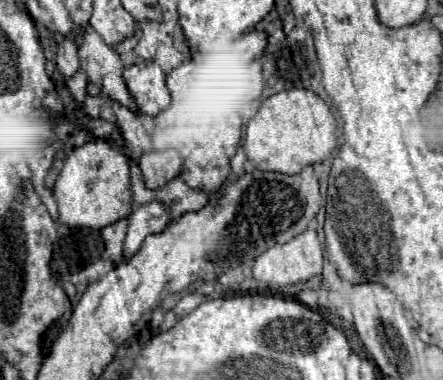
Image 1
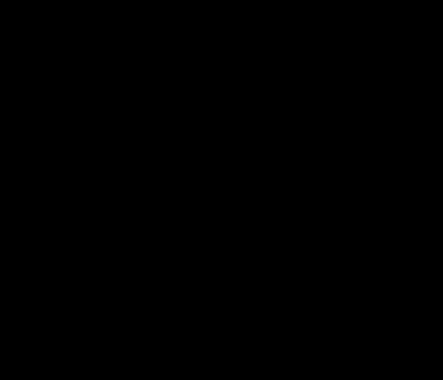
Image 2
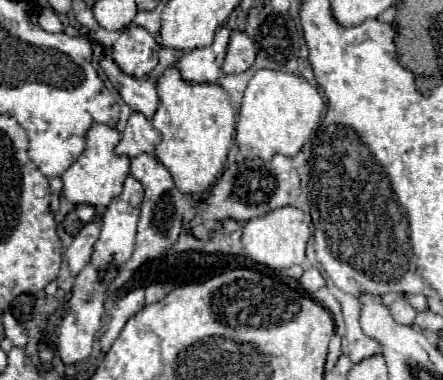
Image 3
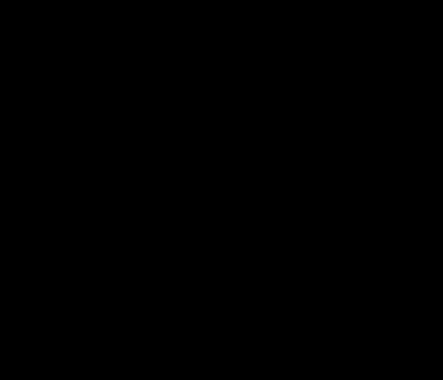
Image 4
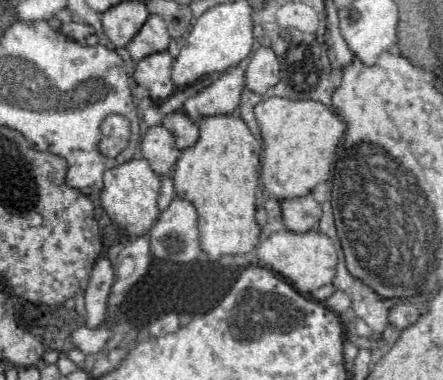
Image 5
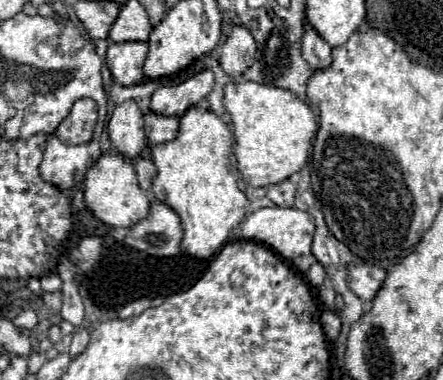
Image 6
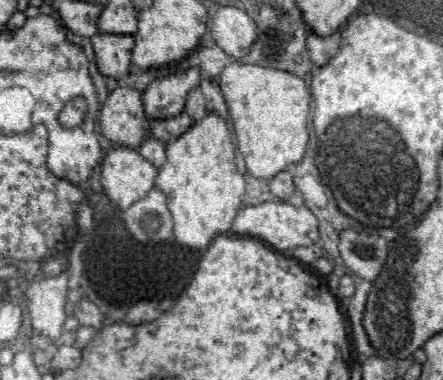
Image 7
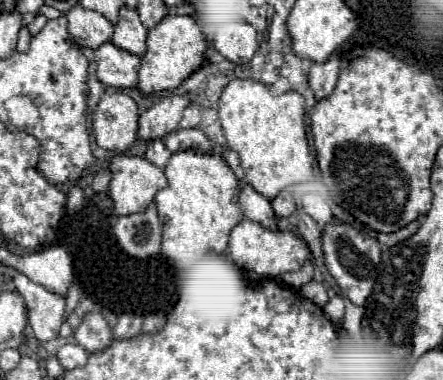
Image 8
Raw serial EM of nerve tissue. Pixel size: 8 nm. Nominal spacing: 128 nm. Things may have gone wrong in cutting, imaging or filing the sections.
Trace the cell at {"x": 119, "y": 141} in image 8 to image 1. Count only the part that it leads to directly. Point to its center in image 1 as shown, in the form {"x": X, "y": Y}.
{"x": 160, "y": 167}

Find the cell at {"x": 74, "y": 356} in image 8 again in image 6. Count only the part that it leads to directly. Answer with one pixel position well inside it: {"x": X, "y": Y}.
{"x": 54, "y": 370}

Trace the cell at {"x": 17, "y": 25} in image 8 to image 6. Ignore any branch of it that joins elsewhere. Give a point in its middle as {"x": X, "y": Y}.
{"x": 3, "y": 1}

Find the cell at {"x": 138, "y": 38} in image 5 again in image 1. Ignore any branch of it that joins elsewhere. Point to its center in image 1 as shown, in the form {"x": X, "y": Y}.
{"x": 111, "y": 22}

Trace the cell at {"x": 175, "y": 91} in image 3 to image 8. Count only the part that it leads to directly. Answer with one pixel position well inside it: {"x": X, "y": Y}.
{"x": 201, "y": 207}

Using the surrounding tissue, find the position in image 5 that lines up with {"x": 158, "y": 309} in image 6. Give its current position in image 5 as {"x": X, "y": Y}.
{"x": 182, "y": 332}

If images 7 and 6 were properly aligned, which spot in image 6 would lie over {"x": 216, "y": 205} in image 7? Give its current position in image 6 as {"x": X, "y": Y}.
{"x": 221, "y": 219}

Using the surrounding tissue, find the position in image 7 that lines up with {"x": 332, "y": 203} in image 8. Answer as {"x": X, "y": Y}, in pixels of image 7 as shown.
{"x": 334, "y": 186}

